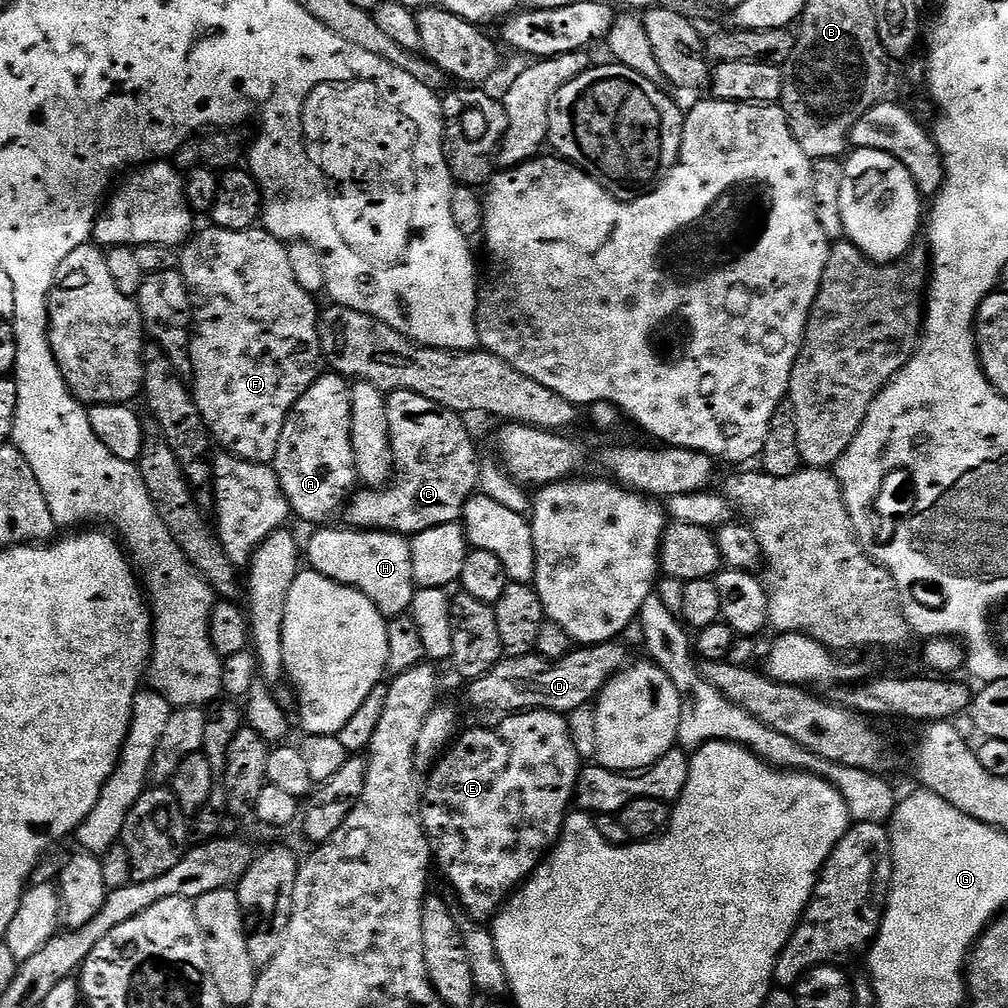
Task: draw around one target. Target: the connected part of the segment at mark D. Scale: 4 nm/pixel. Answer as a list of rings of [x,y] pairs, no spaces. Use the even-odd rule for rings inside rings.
[[[619,639],[601,644],[573,647],[561,660],[547,660],[539,654],[508,656],[468,687],[468,700],[476,708],[497,708],[500,714],[529,710],[567,714],[578,706],[592,704],[600,691],[629,663],[628,648]]]

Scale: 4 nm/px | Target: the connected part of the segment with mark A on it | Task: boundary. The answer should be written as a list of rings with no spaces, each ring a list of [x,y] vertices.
[[[321,374],[306,394],[298,398],[284,423],[274,467],[289,509],[316,524],[312,526],[331,521],[328,519],[345,507],[357,487],[351,417],[352,389],[349,381],[339,374]]]

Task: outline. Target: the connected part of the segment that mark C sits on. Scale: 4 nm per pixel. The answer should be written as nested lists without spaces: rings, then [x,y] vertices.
[[[394,392],[387,397],[390,438],[394,450],[394,479],[383,488],[361,487],[343,509],[343,523],[357,530],[397,532],[409,538],[434,526],[455,524],[464,515],[464,507],[478,492],[482,480],[482,464],[476,461],[476,444],[457,413],[430,398],[413,392]]]

